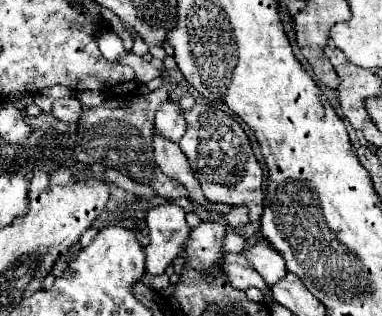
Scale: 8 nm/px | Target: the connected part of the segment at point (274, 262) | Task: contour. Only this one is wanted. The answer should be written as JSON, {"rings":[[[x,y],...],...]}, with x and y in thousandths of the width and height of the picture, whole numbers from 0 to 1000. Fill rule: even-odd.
{"rings":[[[696,756],[654,775],[634,807],[644,807],[654,820],[654,832],[670,845],[670,858],[681,858],[681,870],[691,877],[691,889],[702,902],[728,896],[754,864],[738,807],[728,794],[717,794]]]}

